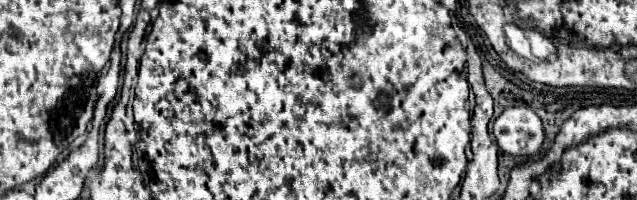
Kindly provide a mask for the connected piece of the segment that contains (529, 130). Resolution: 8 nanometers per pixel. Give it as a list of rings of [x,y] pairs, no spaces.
[[[526,106],[506,108],[492,126],[498,146],[512,156],[532,156],[542,148],[544,128],[534,110]]]

